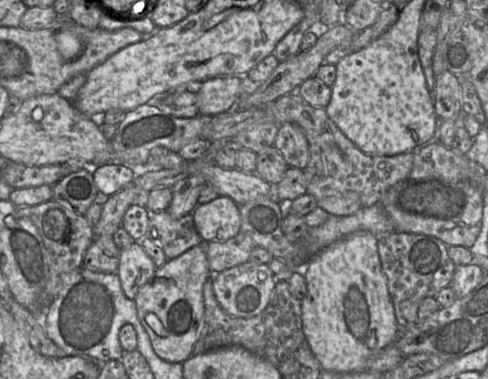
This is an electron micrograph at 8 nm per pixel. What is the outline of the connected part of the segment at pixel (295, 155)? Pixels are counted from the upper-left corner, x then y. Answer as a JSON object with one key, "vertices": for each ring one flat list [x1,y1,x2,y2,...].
{"vertices":[[292,123,279,126,274,145,289,167,304,169,309,162,309,144,304,132]]}

